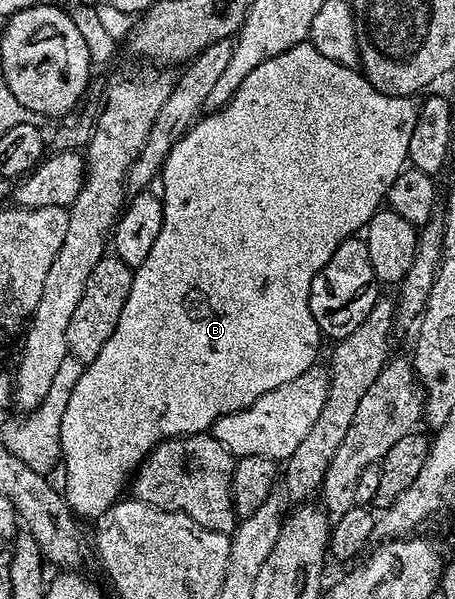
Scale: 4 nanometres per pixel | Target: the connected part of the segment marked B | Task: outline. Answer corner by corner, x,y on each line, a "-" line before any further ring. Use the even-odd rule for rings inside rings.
304,42
285,50
285,54
277,54
261,62
261,66
257,66
257,70
253,70
249,78
241,82
226,108
196,119
175,143
173,150
169,150
161,173
161,234
157,234
157,242
153,242
149,258
145,258
141,267
134,269
129,298
115,323
113,334
109,342
101,346
101,354
97,354
97,358
84,367
77,386
73,386
73,394
69,394
65,418
61,418
61,469
67,475
65,499
76,517
98,518
109,511
124,495
123,487
126,484
128,487
129,481
138,473
147,457
164,440
206,433
223,416
248,408
270,388
305,374
305,370
316,363
321,333
309,310
309,290
313,286
313,278
325,267
329,258
333,258
333,250
337,250
342,240
356,235
380,211
393,182
403,173
409,160
409,138
413,138
413,128
419,118
420,105
415,102
410,96
386,96
378,92
362,71
341,66
333,62
333,58
325,58
325,54
321,54
321,50
314,48
310,42

